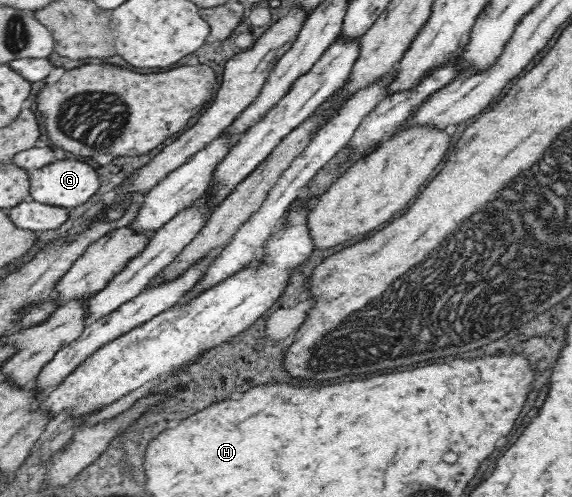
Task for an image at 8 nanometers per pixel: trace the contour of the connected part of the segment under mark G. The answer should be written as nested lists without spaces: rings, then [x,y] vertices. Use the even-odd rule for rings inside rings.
[[[64,158],[56,160],[40,170],[28,172],[30,199],[48,206],[71,209],[90,200],[100,186],[98,173],[82,160]]]

